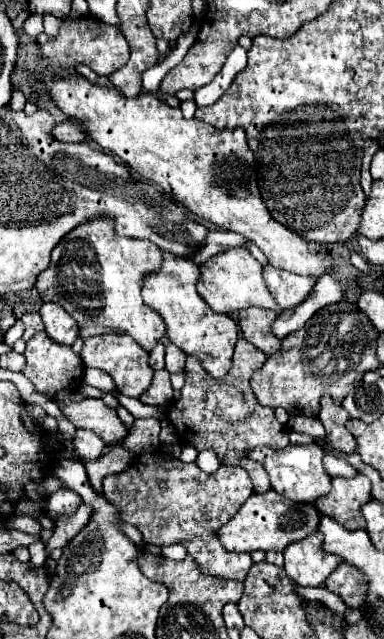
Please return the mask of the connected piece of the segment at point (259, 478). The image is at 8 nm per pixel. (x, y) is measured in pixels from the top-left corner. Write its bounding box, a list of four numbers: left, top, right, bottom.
[167,338,289,494]

